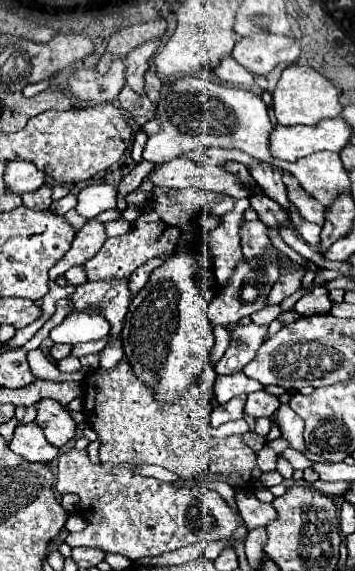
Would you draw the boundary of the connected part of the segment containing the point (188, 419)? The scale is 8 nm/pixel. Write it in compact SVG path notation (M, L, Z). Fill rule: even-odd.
M122 360L112 372L90 372L84 380L84 414L94 432L98 432L100 442L100 460L112 466L118 464L158 464L174 474L178 474L182 480L210 480L210 482L226 482L234 490L250 490L252 470L256 468L256 452L246 446L240 436L228 436L228 438L212 438L206 434L202 420L210 420L210 398L206 390L200 386L200 380L194 382L186 398L182 396L176 404L162 404L156 402L150 388L142 384L130 364Z

